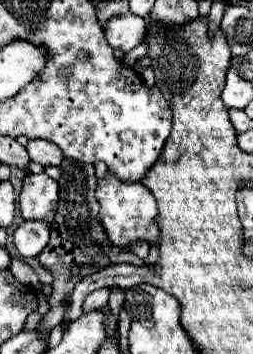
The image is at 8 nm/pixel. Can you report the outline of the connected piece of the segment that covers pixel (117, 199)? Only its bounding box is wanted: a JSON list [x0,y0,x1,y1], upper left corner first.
[95,171,159,251]

